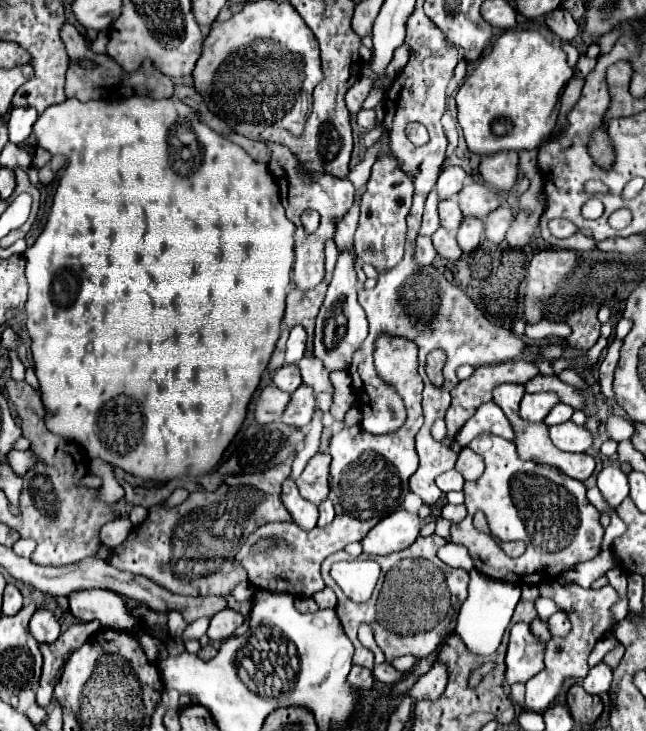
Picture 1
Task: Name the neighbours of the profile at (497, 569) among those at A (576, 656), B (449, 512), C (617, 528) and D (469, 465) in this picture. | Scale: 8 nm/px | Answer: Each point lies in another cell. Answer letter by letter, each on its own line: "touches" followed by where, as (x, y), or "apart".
A: touches (546, 581)
B: touches (465, 515)
C: touches (601, 539)
D: touches (482, 461)

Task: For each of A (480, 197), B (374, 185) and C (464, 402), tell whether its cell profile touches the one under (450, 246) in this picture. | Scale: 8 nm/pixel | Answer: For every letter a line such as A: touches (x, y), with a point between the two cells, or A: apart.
A: apart
B: apart
C: apart

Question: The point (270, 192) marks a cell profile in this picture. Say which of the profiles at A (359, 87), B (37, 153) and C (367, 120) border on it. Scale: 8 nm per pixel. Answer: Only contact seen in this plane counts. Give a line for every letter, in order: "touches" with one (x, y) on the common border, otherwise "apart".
A: apart
B: touches (44, 148)
C: apart

